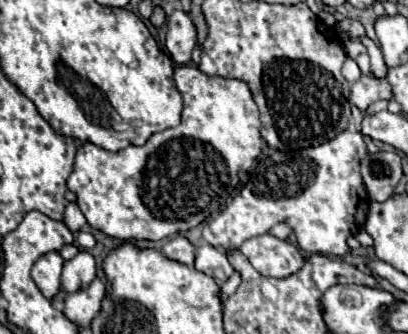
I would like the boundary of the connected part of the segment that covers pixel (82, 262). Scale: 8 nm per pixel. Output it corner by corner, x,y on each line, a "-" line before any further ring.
81,250
73,260
63,264
63,274
61,274
61,288
65,292
79,292
85,290
93,280
95,280
95,260
89,252

